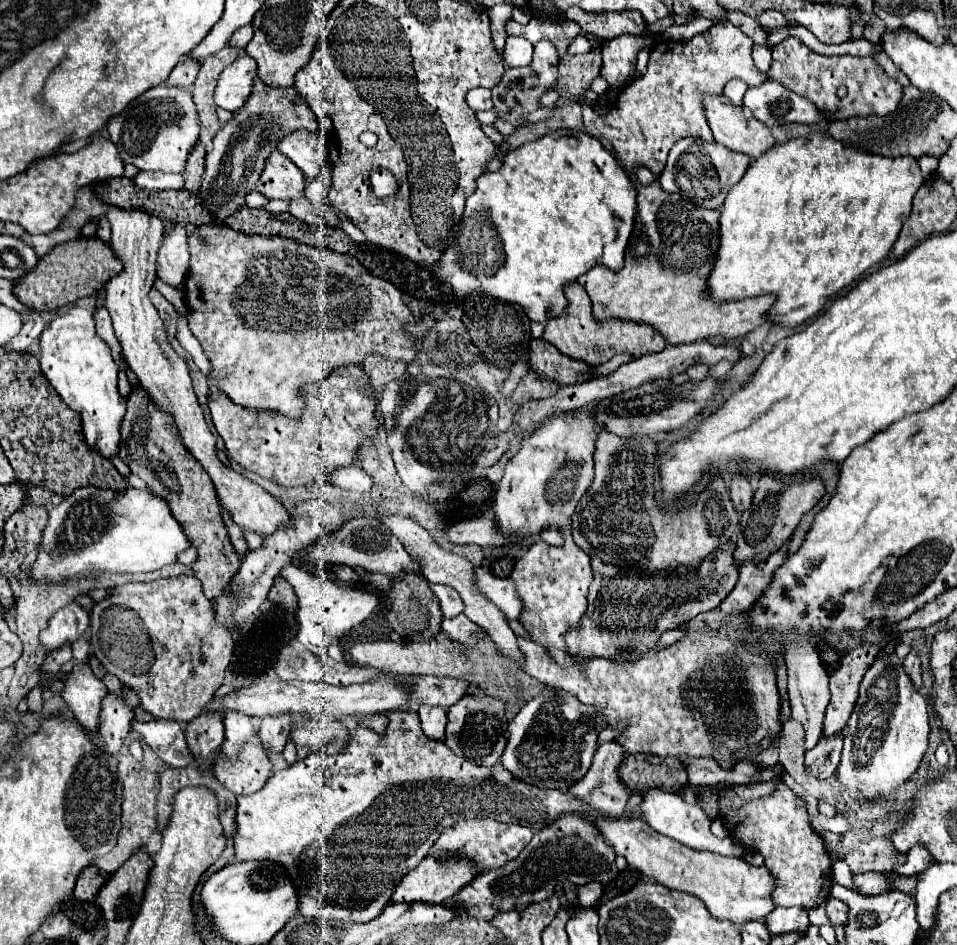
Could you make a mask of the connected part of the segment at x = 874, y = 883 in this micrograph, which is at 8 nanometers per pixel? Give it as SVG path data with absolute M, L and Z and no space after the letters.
M864 873L864 875L852 875L856 889L862 895L880 895L890 891L890 873Z

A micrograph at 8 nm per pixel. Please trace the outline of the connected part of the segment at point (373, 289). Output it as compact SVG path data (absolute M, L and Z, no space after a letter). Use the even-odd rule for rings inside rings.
M200 227L198 233L192 233L188 237L188 245L190 245L190 273L186 277L186 303L188 303L188 325L190 331L194 333L194 337L200 341L204 353L210 359L212 365L212 377L216 377L216 383L220 385L220 391L224 391L236 405L246 407L246 409L256 409L256 411L270 411L270 413L278 413L278 415L286 415L292 419L300 419L302 411L306 407L306 401L302 399L304 393L304 385L306 383L316 383L322 381L324 377L328 377L336 367L346 367L346 365L364 365L364 359L368 355L380 355L384 359L390 361L404 361L406 365L410 365L416 355L416 341L412 335L404 333L406 325L412 325L414 315L408 309L408 305L402 299L402 293L396 285L392 285L390 281L382 279L382 277L374 277L368 273L368 269L352 255L348 253L338 253L332 249L322 249L322 247L312 247L306 243L298 243L294 239L282 237L282 235L272 235L272 237L262 237L262 235L246 235L246 233L238 233L230 227ZM198 235L204 235L208 239L208 245L204 247L198 241Z

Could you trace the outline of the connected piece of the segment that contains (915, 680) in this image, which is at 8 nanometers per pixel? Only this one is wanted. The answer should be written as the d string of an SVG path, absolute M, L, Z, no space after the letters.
M908 653L906 655L906 659L904 659L904 671L910 677L914 689L920 689L922 687L922 677L920 677L920 661L918 661L916 653Z

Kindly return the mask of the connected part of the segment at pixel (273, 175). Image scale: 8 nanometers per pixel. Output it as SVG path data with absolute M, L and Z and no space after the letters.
M276 151L272 157L268 157L256 189L268 199L296 199L296 191L304 191L306 181L304 173L300 173L300 169L296 169L288 157Z

